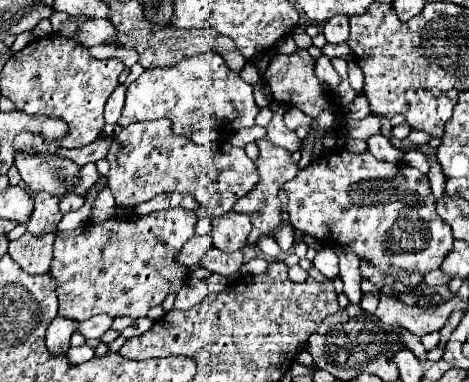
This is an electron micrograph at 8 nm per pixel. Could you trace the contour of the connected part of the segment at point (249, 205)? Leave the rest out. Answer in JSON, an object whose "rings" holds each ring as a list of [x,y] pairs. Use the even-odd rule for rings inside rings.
{"rings":[[[262,139],[256,141],[256,147],[260,151],[258,159],[256,159],[256,169],[260,173],[260,181],[258,181],[258,185],[254,185],[254,189],[246,197],[242,197],[242,201],[238,201],[238,205],[234,205],[234,209],[240,209],[242,213],[246,213],[254,225],[254,229],[248,237],[250,245],[256,245],[262,235],[268,235],[268,233],[274,233],[276,229],[280,229],[280,225],[284,223],[284,211],[282,211],[282,203],[278,199],[278,191],[282,187],[282,181],[290,181],[298,175],[298,165],[290,159],[288,149],[276,147],[270,141],[262,141]],[[256,225],[272,225],[272,227],[268,227],[260,235],[256,235]]]}

